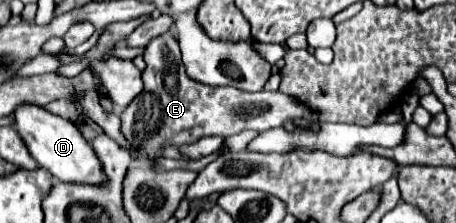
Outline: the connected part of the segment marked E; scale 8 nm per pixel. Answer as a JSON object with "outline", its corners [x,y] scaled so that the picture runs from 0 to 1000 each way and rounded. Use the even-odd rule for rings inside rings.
{"outline":[[[353,157],[322,202],[314,247],[322,309],[314,318],[318,408],[292,444],[292,462],[265,516],[265,596],[270,614],[300,668],[318,668],[322,704],[340,722],[353,704],[353,668],[362,650],[423,650],[441,614],[485,605],[502,614],[529,596],[537,578],[586,587],[603,570],[643,570],[638,534],[664,525],[686,543],[691,561],[695,516],[686,516],[669,471],[643,462],[634,426],[616,426],[607,408],[568,408],[542,417],[515,390],[458,390],[432,372],[410,345],[406,291],[397,274],[397,229],[388,184],[371,157]]]}

